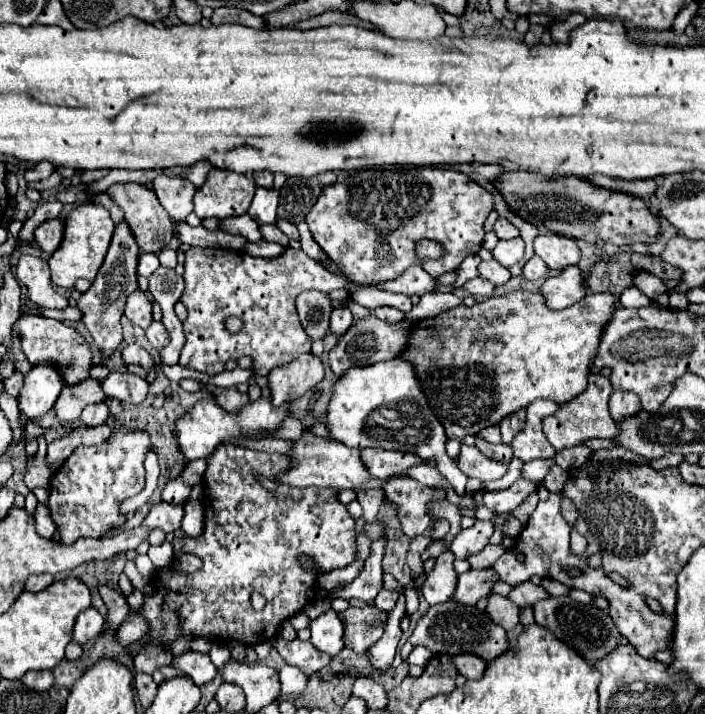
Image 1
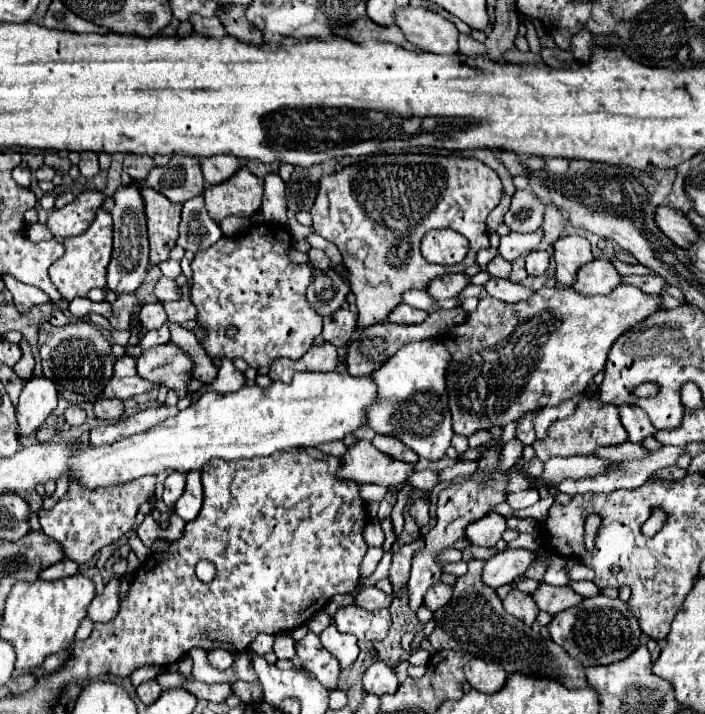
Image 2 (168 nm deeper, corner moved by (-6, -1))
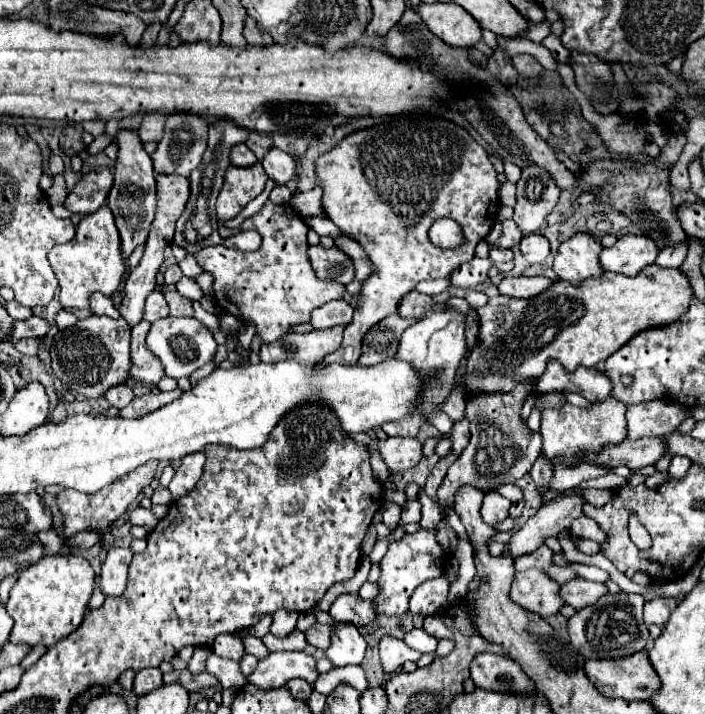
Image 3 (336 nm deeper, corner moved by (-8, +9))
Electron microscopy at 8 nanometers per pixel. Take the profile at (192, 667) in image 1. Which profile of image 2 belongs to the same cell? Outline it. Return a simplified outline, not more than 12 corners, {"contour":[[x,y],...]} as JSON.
{"contour":[[223,649],[209,651],[209,663],[227,669],[235,661],[235,653]]}

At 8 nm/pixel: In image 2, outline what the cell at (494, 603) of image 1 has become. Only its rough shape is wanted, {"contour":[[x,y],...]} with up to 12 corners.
{"contour":[[513,589],[503,607],[529,627],[539,615],[533,595]]}

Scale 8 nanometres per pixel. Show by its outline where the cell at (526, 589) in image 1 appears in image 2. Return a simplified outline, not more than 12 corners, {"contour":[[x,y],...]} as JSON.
{"contour":[[543,583],[535,593],[541,611],[557,615],[585,597],[571,587]]}

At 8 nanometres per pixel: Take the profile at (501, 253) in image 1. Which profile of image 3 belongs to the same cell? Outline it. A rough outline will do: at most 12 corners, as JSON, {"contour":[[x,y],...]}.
{"contour":[[503,221],[503,235],[491,247],[511,249],[525,233],[515,221]]}

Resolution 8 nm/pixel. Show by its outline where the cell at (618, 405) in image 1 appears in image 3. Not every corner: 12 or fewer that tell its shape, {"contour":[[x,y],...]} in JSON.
{"contour":[[651,401],[627,407],[627,437],[673,433],[689,409]]}

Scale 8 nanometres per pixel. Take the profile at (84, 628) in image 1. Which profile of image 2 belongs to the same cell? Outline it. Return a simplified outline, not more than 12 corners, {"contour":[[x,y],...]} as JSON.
{"contour":[[113,575],[105,591],[91,601],[87,615],[107,623],[119,611],[119,583]]}

